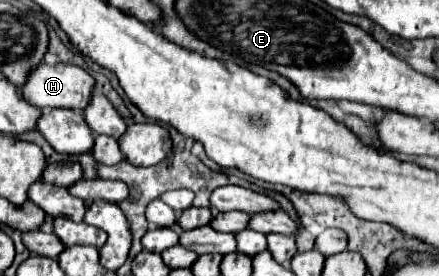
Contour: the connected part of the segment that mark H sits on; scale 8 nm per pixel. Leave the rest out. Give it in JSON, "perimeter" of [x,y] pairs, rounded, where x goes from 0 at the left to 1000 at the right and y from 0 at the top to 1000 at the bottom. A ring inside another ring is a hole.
{"perimeter":[[[89,228],[80,250],[66,257],[62,293],[43,315],[48,351],[62,373],[75,373],[80,388],[144,388],[144,395],[189,395],[207,351],[212,330],[212,279],[175,243],[175,236],[157,236],[157,228],[130,228],[130,236],[107,236],[107,228]]]}

